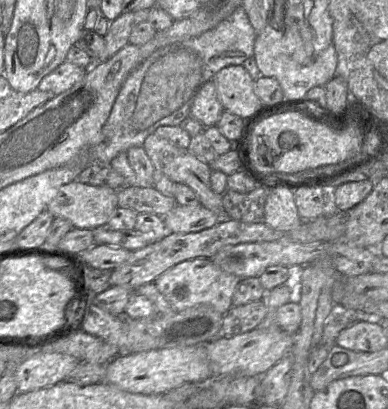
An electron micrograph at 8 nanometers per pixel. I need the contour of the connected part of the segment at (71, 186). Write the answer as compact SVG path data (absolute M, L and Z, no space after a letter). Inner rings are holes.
M74 180L59 188L46 210L69 220L74 228L95 229L108 224L117 208L118 190Z

